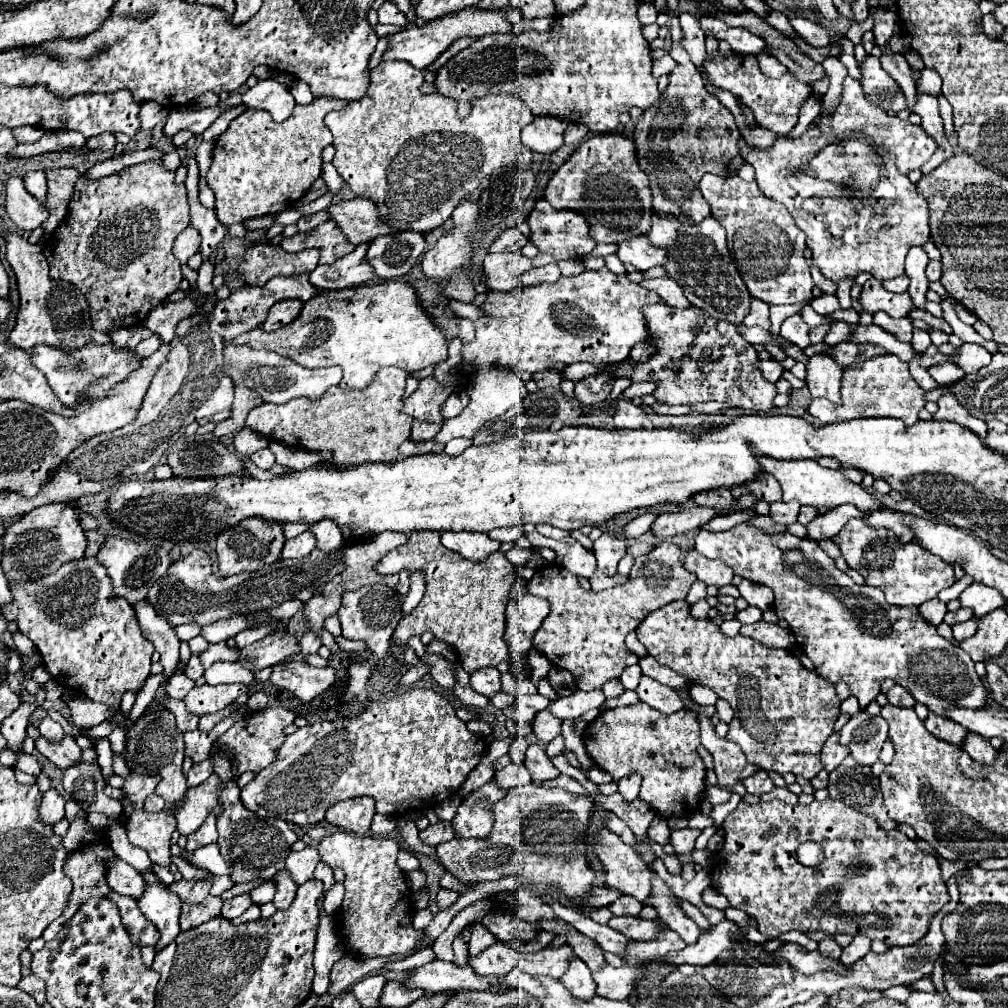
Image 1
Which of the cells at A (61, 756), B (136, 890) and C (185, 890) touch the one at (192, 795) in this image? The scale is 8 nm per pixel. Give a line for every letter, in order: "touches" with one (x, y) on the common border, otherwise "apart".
A: apart
B: apart
C: apart

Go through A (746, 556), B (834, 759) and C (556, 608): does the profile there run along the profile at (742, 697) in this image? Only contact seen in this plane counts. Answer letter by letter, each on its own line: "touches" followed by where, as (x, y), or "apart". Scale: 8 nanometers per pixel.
A: touches (825, 678)
B: touches (821, 749)
C: touches (658, 608)

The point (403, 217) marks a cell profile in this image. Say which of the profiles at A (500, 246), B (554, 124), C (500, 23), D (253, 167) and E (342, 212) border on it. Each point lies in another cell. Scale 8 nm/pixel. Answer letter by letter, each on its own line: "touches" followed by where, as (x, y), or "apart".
A: apart
B: touches (521, 139)
C: touches (405, 61)
D: touches (327, 126)
E: touches (377, 211)

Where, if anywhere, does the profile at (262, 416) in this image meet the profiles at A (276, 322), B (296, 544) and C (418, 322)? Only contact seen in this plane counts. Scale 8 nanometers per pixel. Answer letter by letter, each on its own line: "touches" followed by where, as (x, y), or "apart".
A: apart
B: apart
C: touches (374, 377)

